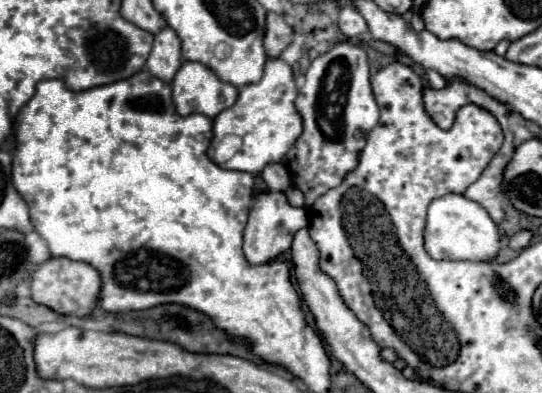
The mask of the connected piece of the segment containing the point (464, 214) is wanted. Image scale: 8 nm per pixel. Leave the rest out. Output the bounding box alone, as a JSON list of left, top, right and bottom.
[425,194,501,260]

